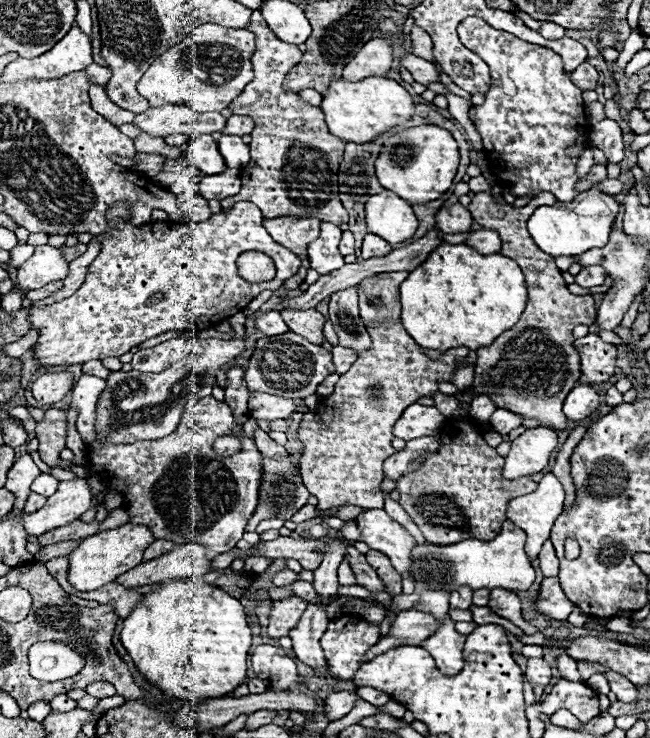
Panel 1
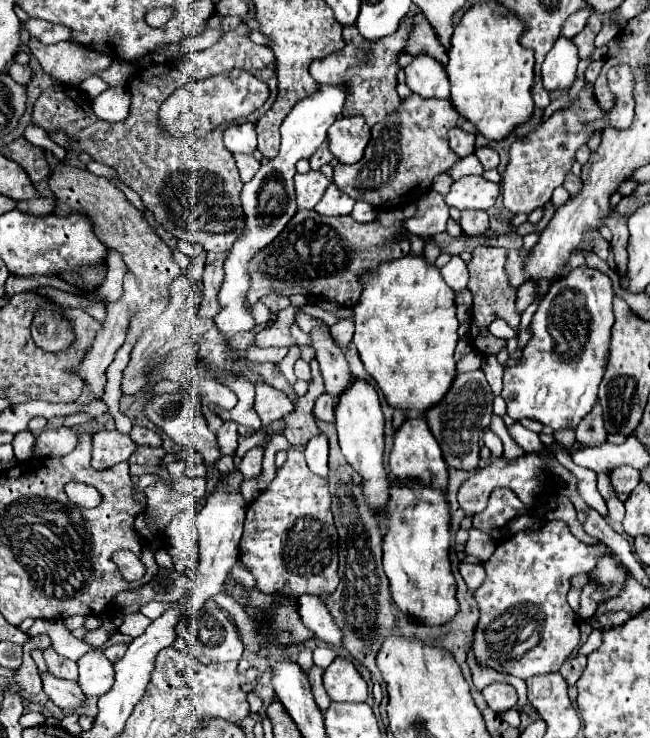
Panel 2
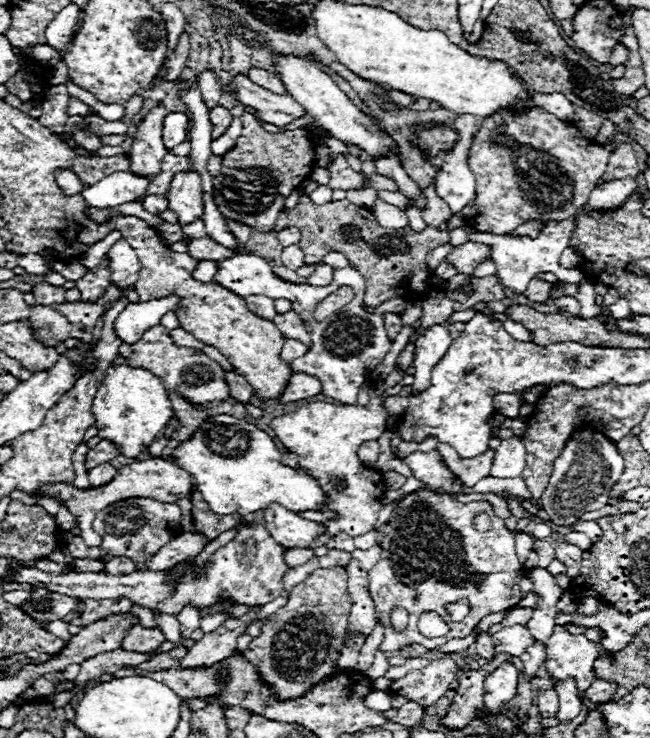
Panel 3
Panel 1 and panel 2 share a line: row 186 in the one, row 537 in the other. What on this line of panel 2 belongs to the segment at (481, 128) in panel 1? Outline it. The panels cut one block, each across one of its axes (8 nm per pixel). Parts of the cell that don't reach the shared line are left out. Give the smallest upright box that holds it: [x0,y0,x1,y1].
[472,520,608,680]

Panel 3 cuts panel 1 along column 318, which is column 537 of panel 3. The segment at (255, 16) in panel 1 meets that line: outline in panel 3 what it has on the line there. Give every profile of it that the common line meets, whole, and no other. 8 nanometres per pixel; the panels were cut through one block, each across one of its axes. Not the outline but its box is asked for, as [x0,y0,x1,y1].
[466,108,614,234]

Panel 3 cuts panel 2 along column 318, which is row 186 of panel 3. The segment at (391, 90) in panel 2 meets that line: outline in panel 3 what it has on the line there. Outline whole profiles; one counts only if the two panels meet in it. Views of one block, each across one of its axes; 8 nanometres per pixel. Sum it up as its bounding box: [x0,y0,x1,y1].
[54,170,84,196]

